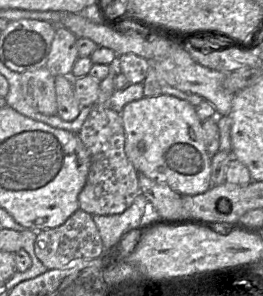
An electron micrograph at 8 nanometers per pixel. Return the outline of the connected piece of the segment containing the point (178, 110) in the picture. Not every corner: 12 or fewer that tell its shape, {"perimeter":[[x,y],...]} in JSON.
{"perimeter":[[144,96],[121,117],[138,173],[180,195],[211,188],[195,106]]}

